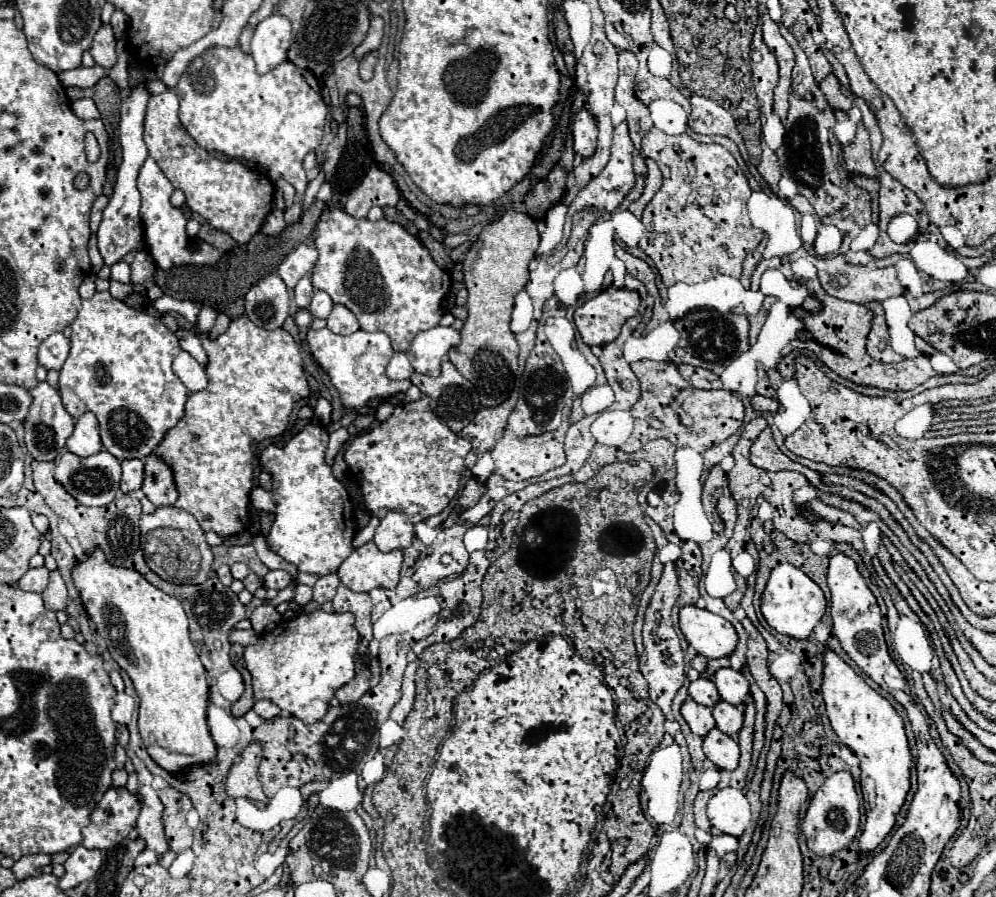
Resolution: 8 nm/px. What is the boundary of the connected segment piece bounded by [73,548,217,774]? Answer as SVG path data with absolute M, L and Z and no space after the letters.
M99 548L75 566L73 580L111 658L133 680L139 696L139 734L155 764L169 774L185 774L185 768L197 764L215 764L217 746L207 726L207 672L189 638L181 602L151 586L139 572L107 564Z

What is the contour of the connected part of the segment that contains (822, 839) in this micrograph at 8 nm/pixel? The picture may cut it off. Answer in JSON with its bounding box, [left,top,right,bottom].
[801,772,861,856]

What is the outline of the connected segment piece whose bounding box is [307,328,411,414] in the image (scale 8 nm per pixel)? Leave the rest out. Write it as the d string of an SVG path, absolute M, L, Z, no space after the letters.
M321 328L321 330L309 330L307 342L313 358L329 374L331 384L337 388L343 406L355 410L357 414L375 412L375 408L369 406L369 400L389 398L397 392L407 392L407 388L411 386L411 382L407 380L387 378L385 368L393 356L393 348L391 348L389 336L383 332L357 330L351 336L339 336L339 334L333 334L329 328Z

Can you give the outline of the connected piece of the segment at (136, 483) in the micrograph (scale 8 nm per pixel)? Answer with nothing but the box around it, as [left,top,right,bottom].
[121,458,145,492]

